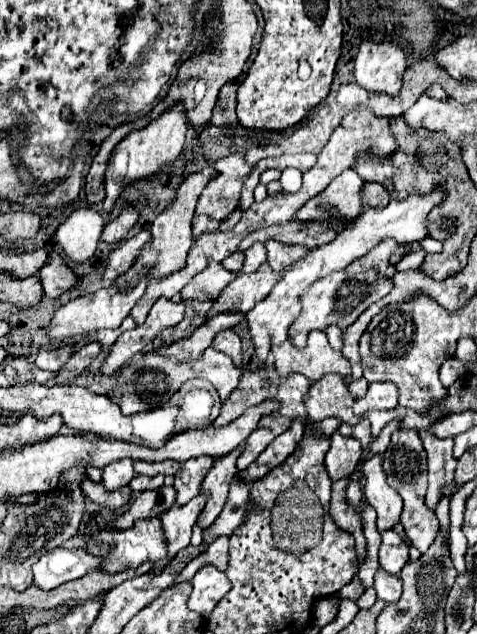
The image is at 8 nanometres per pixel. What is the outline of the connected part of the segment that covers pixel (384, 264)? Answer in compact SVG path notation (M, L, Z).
M392 239L382 241L374 251L368 251L366 257L360 257L354 263L350 263L348 273L354 275L354 273L364 273L364 271L372 269L384 277L394 277L398 271L396 271L396 267L392 267L388 263L388 257L394 253L394 249L396 249L396 241L392 241Z

